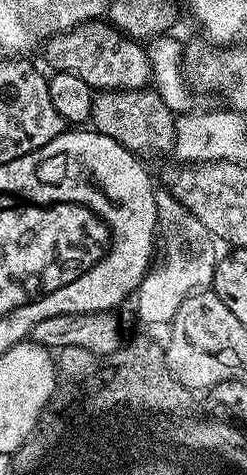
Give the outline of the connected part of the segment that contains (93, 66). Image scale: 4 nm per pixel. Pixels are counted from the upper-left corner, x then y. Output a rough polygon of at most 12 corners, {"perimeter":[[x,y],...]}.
{"perimeter":[[103,19],[51,37],[49,69],[94,90],[153,83],[147,47]]}

